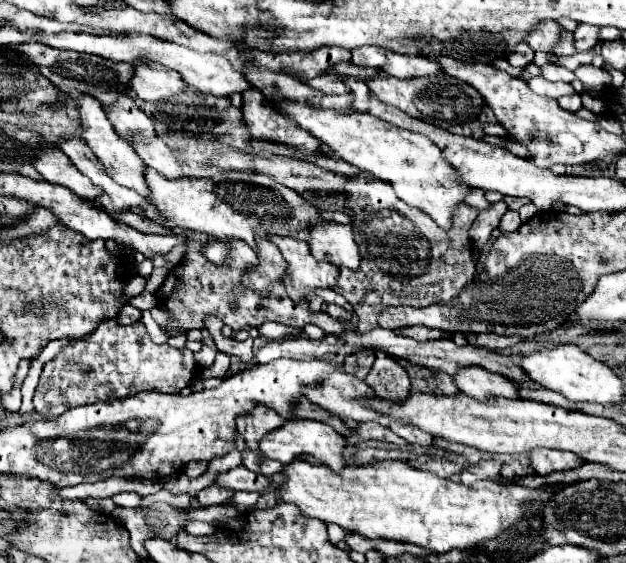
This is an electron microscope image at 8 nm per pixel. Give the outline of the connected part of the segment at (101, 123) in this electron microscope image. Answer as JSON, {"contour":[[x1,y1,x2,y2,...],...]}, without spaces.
{"contour":[[78,96,78,98,72,98,72,102,80,112,80,126,84,128,82,138,88,142,92,154,104,166,106,174,114,182,124,184,124,186,136,190,140,196,148,198,150,192,148,192,148,186,146,186,146,180,144,180,144,174,142,174,144,172,144,162,138,158,134,148,114,132,114,126,110,124,110,120,106,120,106,114,102,112,102,104,94,96]]}

